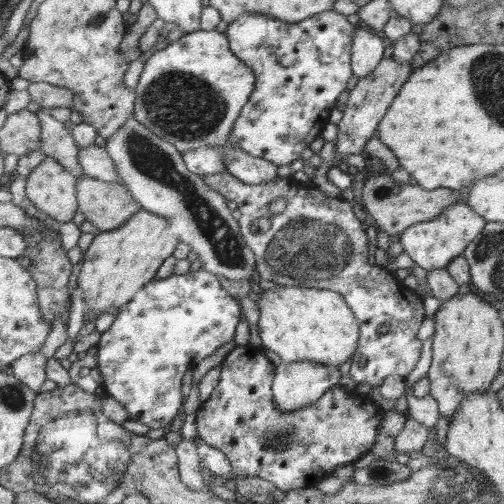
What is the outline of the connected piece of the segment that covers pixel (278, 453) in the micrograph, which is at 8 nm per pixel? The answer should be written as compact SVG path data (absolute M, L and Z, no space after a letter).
M246 344L244 347L234 346L233 349L228 352L224 359L220 362L220 373L218 376L218 382L215 386L211 396L204 400L196 409L195 422L196 422L196 435L205 443L220 450L229 461L231 472L237 476L259 476L267 482L273 483L275 488L285 492L286 490L302 489L307 487L314 487L316 483L321 479L331 474L337 466L349 464L355 462L357 458L370 452L373 443L375 442L375 436L377 436L377 426L379 426L379 420L383 410L380 410L368 397L368 395L361 394L357 396L355 392L349 392L339 385L331 386L325 393L321 394L315 402L312 402L307 407L301 407L294 411L282 411L279 410L273 402L271 393L271 384L274 375L273 364L265 357L261 348L256 348Z

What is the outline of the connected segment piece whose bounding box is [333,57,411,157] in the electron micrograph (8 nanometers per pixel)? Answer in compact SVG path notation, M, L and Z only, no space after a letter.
M381 57L369 74L358 78L354 88L348 91L347 102L342 111L343 116L337 124L337 138L333 141L335 155L344 157L347 154L363 154L364 145L376 135L381 116L385 115L385 110L407 80L410 71L410 63L400 63L391 57Z

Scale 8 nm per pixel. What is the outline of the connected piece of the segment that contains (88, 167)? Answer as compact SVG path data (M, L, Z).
M99 146L81 147L81 167L89 177L105 182L120 182L113 157L107 153L106 148Z

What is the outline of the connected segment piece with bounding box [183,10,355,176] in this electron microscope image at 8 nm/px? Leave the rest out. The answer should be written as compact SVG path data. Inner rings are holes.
M326 10L299 22L286 23L259 13L243 13L228 23L222 33L227 35L232 53L252 70L254 87L233 122L228 146L201 146L183 153L189 171L199 176L225 172L222 158L229 150L241 150L277 167L300 158L303 149L320 136L330 110L352 74L350 46L355 25L345 18L346 15Z

